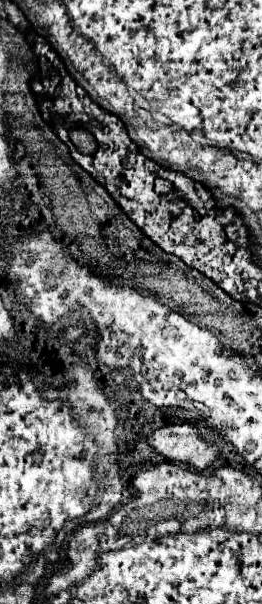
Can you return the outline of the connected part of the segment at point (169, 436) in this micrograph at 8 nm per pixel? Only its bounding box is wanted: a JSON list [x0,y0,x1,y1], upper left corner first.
[148,424,218,472]

